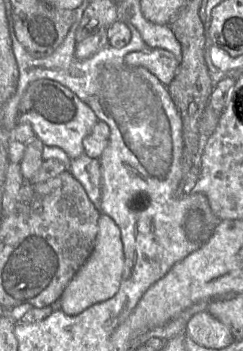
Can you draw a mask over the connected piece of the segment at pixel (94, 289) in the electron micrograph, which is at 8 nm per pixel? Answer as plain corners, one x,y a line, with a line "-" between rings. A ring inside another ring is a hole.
101,214
94,250
68,283
58,300
61,303
63,312
69,316
75,316
88,307
113,297
120,286
123,265
124,252
120,228
109,215

